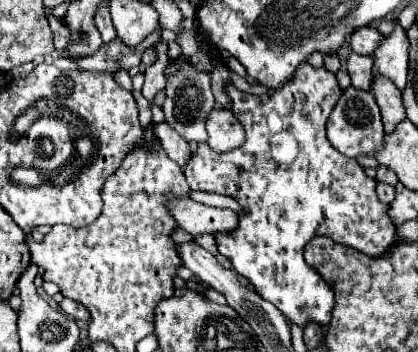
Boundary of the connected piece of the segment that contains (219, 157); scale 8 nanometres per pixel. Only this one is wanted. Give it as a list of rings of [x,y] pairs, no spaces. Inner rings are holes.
[[[300,63],[296,75],[270,95],[256,97],[238,91],[232,83],[224,85],[224,93],[232,101],[234,117],[246,131],[246,143],[228,153],[214,153],[206,143],[198,143],[196,153],[184,167],[186,181],[190,189],[222,193],[234,197],[240,203],[242,211],[238,213],[240,223],[236,231],[228,231],[228,235],[214,235],[218,251],[232,261],[234,271],[246,277],[254,285],[256,293],[274,303],[292,323],[298,323],[300,327],[304,327],[308,321],[328,325],[334,307],[332,287],[328,287],[328,283],[304,261],[302,253],[306,243],[316,235],[324,235],[332,237],[332,241],[340,245],[376,257],[392,245],[396,233],[396,227],[386,215],[390,205],[378,201],[376,197],[376,181],[366,177],[356,159],[340,155],[326,139],[326,121],[342,95],[336,75],[330,73],[324,65],[312,67],[310,63]]]

